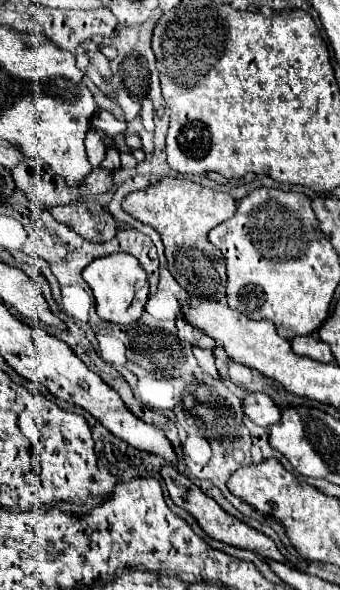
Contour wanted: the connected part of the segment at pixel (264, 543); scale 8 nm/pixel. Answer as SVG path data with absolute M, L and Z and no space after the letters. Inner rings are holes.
M169 464L161 468L161 476L163 476L163 480L167 482L167 490L169 490L169 496L171 496L171 500L175 502L175 506L179 506L179 508L183 508L185 512L189 512L189 514L197 520L197 524L205 530L205 534L207 534L209 538L219 540L219 542L225 542L225 544L235 546L235 548L251 550L251 552L255 552L257 556L263 556L263 558L269 558L269 560L277 560L277 562L285 562L285 564L293 566L293 562L289 562L289 560L277 550L275 542L273 542L269 536L265 536L263 532L251 528L251 526L245 524L245 522L241 522L241 520L229 516L215 500L211 500L209 496L205 496L189 478L185 478L185 476L179 474L177 470L173 470Z

